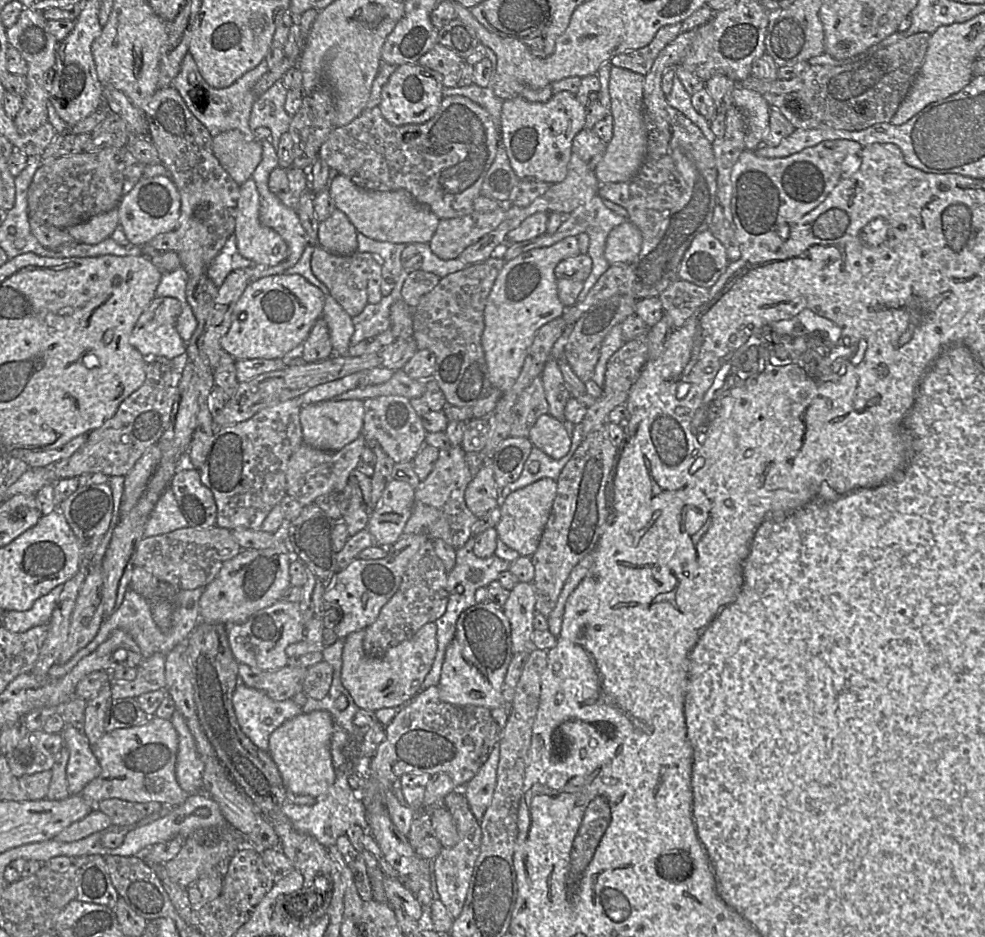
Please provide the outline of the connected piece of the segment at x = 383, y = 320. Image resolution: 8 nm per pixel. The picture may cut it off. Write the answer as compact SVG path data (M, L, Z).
M405 269L396 278L395 286L390 294L383 296L378 303L367 304L363 311L353 318L354 332L351 345L373 337L390 328L390 308L402 299L401 289L405 281Z

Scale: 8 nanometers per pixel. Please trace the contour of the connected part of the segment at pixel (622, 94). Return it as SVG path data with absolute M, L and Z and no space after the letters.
M612 67L608 90L613 117L613 136L607 143L606 151L594 168L601 185L609 182L627 182L641 167L647 151L647 132L643 119L643 88L645 76L630 70Z

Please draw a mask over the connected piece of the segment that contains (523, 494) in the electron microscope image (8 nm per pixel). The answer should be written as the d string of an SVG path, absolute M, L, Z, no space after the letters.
M543 478L502 498L501 517L496 525L498 538L520 556L532 557L551 514L556 494L557 482L551 478Z

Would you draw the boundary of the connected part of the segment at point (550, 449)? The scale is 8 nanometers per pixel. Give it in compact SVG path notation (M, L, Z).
M550 414L540 416L529 432L528 439L553 459L565 456L571 448L572 440L563 421Z

